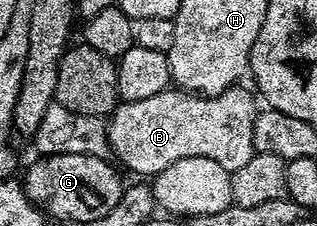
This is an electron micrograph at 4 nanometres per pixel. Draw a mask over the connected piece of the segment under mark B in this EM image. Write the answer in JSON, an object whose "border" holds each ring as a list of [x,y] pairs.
{"border":[[[171,87],[160,91],[160,95],[150,96],[149,99],[122,101],[108,118],[108,140],[113,156],[118,156],[132,172],[143,173],[146,179],[164,171],[164,167],[189,157],[207,157],[231,171],[244,167],[244,163],[248,163],[248,159],[252,159],[255,154],[253,131],[260,105],[253,92],[250,94],[242,88],[225,89],[215,97],[203,97]]]}

